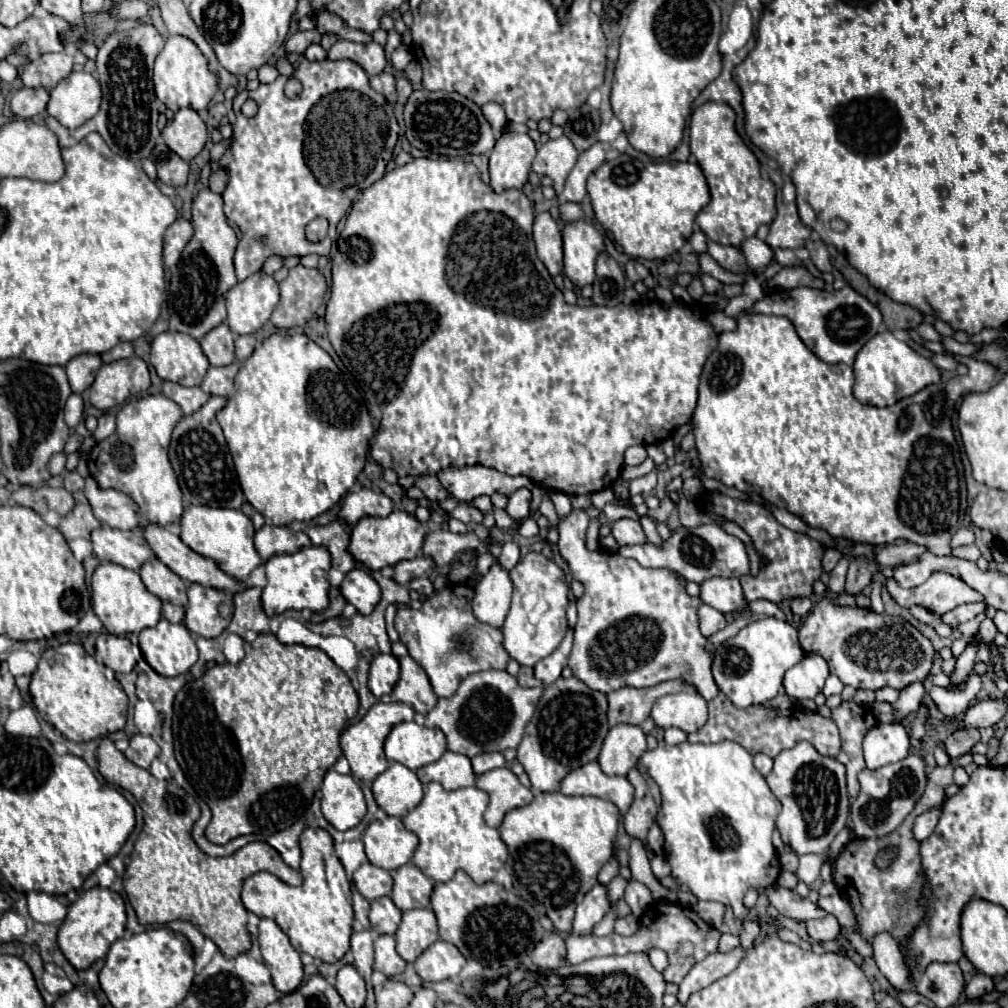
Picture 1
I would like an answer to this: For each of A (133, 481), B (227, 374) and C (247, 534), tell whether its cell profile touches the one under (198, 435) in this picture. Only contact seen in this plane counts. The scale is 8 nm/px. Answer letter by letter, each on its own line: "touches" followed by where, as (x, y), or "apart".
A: touches (171, 463)
B: touches (219, 396)
C: touches (213, 506)

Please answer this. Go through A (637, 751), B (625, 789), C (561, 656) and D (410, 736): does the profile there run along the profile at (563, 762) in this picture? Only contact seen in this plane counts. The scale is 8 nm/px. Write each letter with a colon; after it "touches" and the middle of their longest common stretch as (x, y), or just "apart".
A: touches (602, 744)
B: touches (573, 770)
C: touches (552, 682)
D: apart

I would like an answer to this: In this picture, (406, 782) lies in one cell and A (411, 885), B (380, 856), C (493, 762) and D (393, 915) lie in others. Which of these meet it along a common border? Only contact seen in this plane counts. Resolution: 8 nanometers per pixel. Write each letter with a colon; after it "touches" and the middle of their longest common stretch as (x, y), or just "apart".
A: apart
B: touches (393, 815)
C: apart
D: apart

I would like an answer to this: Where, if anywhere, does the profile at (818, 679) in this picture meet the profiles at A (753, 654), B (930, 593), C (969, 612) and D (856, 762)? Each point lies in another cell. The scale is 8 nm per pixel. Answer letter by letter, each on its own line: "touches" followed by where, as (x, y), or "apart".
A: touches (787, 669)
B: apart
C: apart
D: apart

